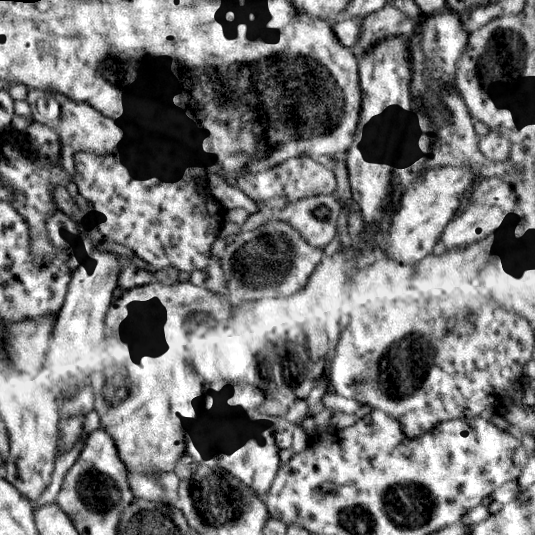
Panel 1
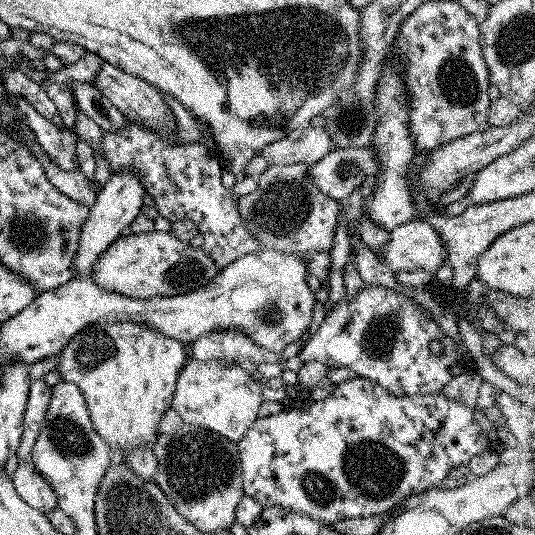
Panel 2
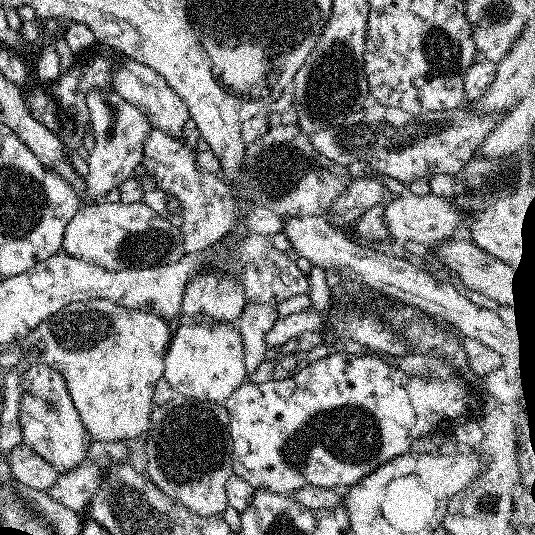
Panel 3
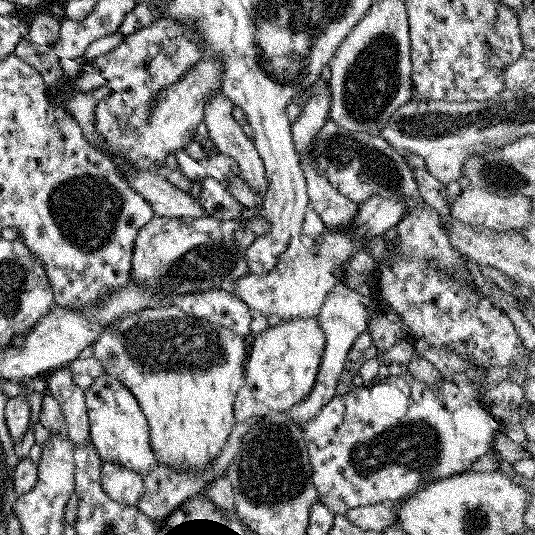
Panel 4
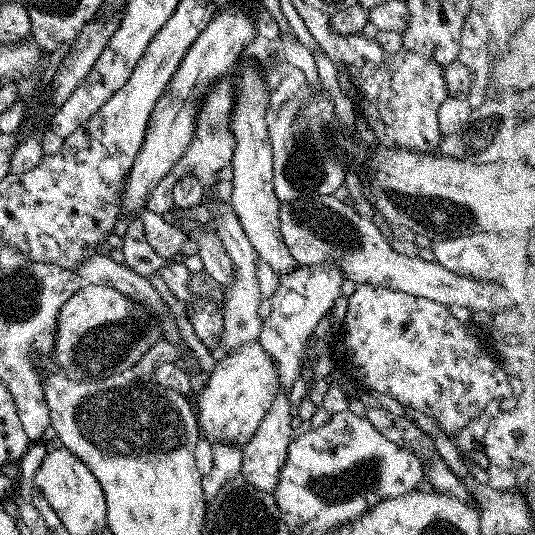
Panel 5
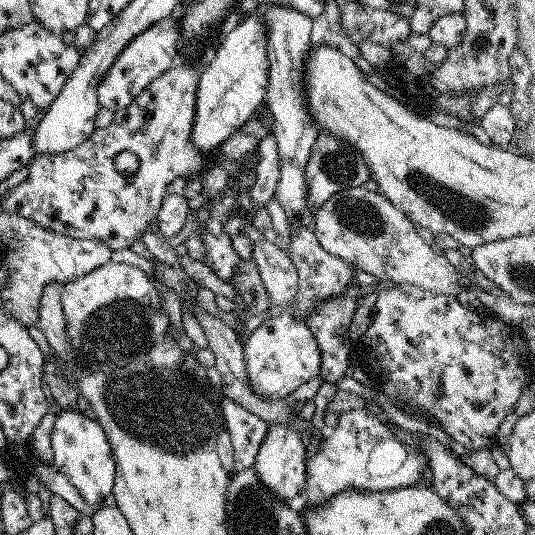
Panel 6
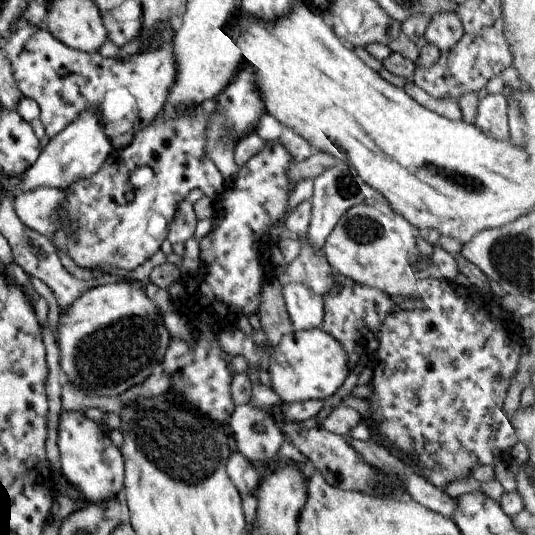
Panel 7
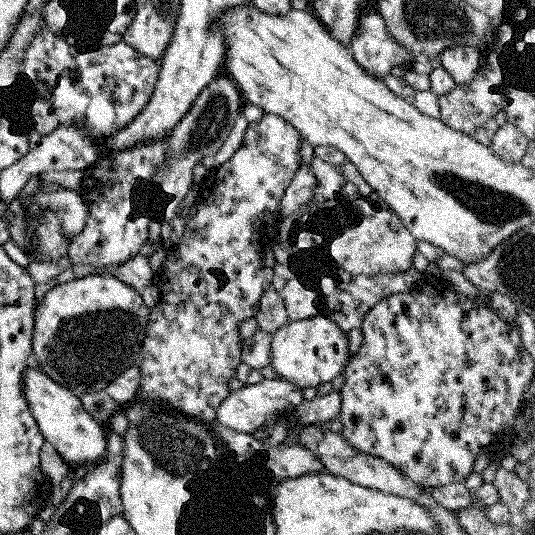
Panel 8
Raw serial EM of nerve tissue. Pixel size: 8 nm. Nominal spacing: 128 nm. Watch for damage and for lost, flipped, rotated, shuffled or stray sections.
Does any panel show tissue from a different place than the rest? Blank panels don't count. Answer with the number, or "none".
none

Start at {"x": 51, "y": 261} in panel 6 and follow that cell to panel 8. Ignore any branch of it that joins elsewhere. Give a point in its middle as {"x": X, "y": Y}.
{"x": 69, "y": 205}

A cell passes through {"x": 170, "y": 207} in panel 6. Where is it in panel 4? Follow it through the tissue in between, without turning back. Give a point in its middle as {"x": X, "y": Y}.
{"x": 215, "y": 199}

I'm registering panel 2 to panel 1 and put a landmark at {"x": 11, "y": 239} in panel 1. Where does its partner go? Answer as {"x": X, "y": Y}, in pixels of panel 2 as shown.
{"x": 20, "y": 179}

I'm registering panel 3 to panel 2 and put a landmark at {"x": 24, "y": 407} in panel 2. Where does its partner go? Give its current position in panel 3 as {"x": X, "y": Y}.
{"x": 8, "y": 378}

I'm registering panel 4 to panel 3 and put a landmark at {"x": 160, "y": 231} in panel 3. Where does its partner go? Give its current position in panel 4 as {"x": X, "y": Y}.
{"x": 234, "y": 243}

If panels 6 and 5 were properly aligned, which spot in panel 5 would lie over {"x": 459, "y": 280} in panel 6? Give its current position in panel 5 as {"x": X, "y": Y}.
{"x": 431, "y": 281}

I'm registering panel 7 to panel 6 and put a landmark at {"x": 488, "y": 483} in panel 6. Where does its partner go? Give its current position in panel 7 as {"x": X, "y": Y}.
{"x": 499, "y": 497}

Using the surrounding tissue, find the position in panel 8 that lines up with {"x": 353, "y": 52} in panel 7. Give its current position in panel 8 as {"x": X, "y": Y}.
{"x": 364, "y": 66}

